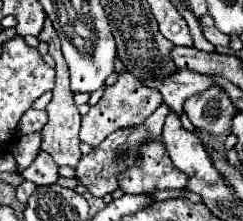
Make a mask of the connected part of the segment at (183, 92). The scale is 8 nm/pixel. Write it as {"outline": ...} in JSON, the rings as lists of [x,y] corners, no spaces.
{"outline":[[[182,69],[166,79],[146,79],[144,83],[158,89],[162,93],[164,103],[178,115],[182,113],[182,105],[188,97],[192,97],[194,93],[204,93],[214,85],[214,81],[208,75],[192,73],[188,69]]]}

